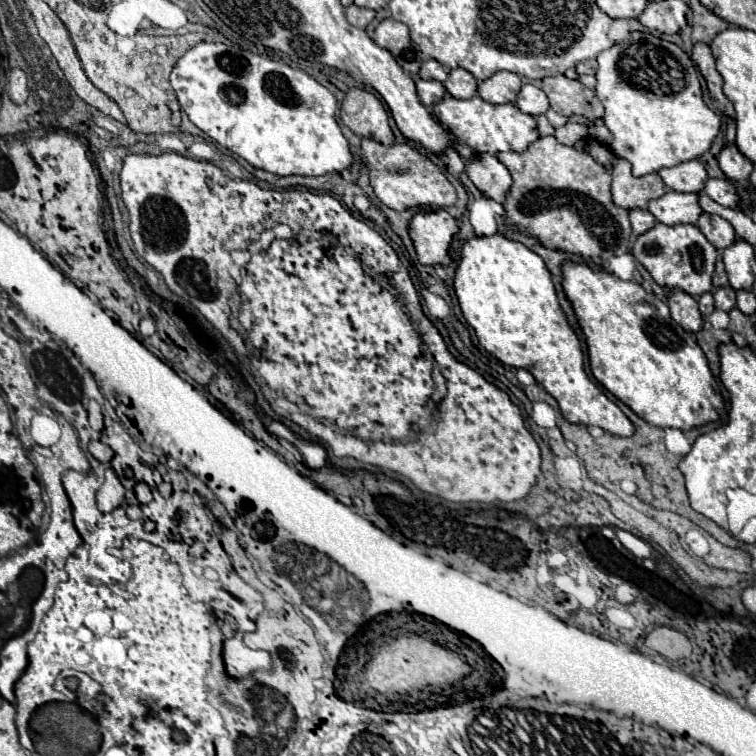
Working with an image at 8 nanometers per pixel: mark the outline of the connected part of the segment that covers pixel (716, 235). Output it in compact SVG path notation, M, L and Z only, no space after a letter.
M702 211L698 217L698 227L716 249L726 249L736 239L732 225L726 219L722 219L720 215L710 215L710 213Z

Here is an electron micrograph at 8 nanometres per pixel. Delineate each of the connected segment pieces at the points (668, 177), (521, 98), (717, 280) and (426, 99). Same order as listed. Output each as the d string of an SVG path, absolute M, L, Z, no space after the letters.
M698 159L684 161L668 169L660 169L658 175L672 191L680 191L680 193L696 193L704 189L704 183L708 179L708 173Z
M532 83L522 85L522 89L518 93L518 99L516 99L516 105L518 105L518 109L522 113L528 113L532 117L544 115L550 109L550 103L548 103L546 93L540 87L532 85Z
M718 259L718 263L716 263L716 271L714 271L714 277L712 277L712 285L714 285L714 289L716 287L728 287L728 277L726 277L722 259Z
M416 79L416 91L418 91L420 103L426 105L426 109L432 109L432 105L440 101L446 93L440 81L424 81L424 79Z

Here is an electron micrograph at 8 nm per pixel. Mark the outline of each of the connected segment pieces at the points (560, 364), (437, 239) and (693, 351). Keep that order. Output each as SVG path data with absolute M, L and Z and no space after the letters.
M500 233L468 239L460 255L454 291L464 319L474 327L480 345L502 363L530 371L558 401L566 421L594 425L612 435L630 437L634 433L630 419L584 371L580 339L558 303L552 275L542 257Z
M444 209L420 211L410 223L410 237L414 241L418 261L422 265L450 265L450 245L458 233L456 219Z
M564 261L562 273L564 291L572 301L580 327L586 335L592 375L604 389L626 403L638 417L644 417L644 421L662 429L674 427L680 431L690 431L694 427L702 427L710 421L720 419L720 413L724 411L724 397L708 367L708 359L698 347L696 339L676 321L672 321L670 309L660 299L652 299L652 303L638 299L650 297L642 285L638 285L636 281L622 281L610 273L594 271L588 265Z

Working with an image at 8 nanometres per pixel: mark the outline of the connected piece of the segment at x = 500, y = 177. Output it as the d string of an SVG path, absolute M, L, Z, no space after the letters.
M476 153L472 159L468 159L466 173L482 193L494 197L498 203L504 201L512 177L508 169L494 155Z

